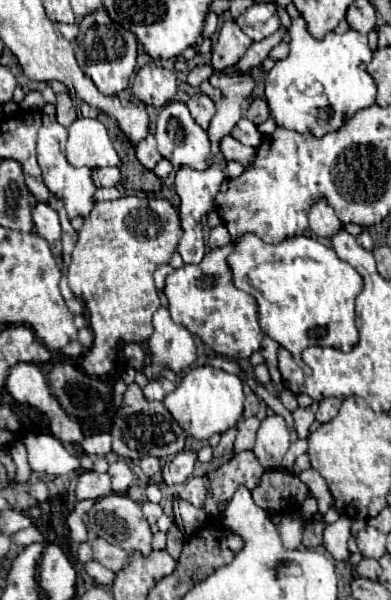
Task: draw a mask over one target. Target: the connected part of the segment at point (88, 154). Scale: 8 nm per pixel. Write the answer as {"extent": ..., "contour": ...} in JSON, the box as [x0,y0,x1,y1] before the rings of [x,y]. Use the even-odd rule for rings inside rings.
{"extent":[67,118,119,168],"contour":[[[77,118],[69,126],[67,160],[73,166],[101,168],[119,166],[119,156],[111,144],[107,128],[99,120]]]}

